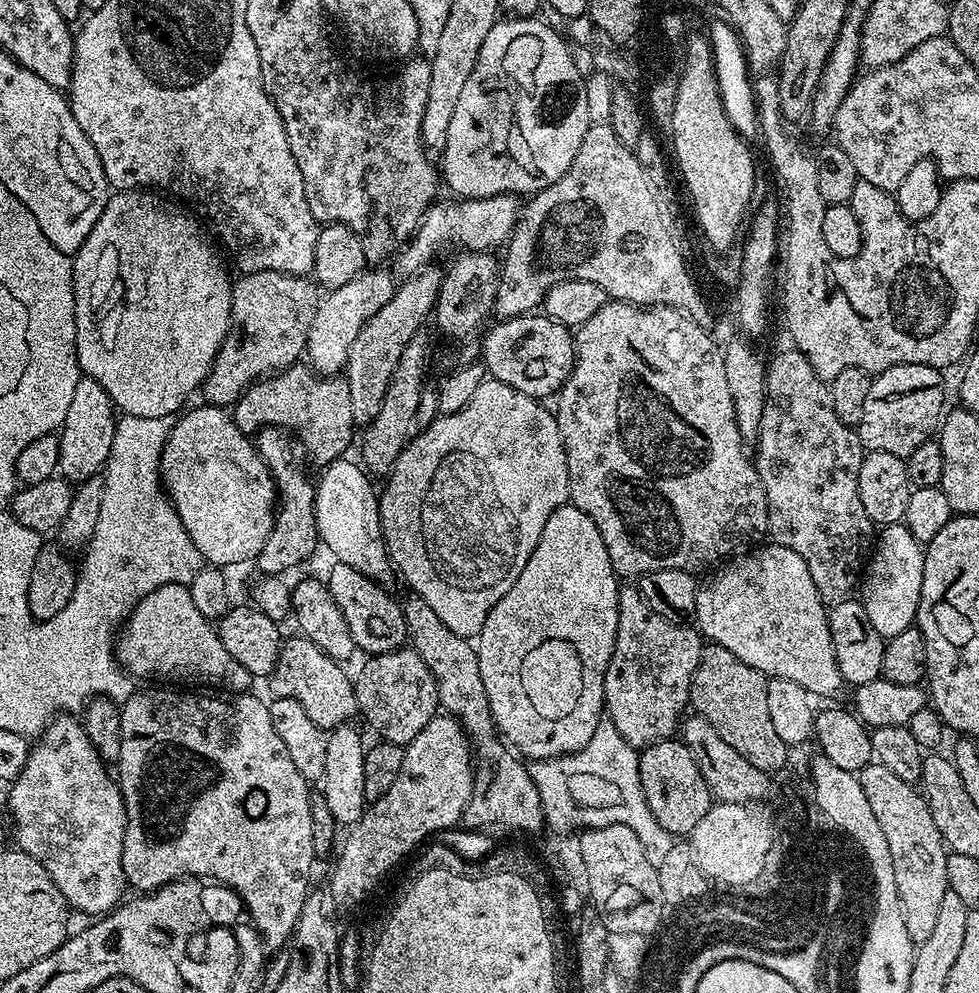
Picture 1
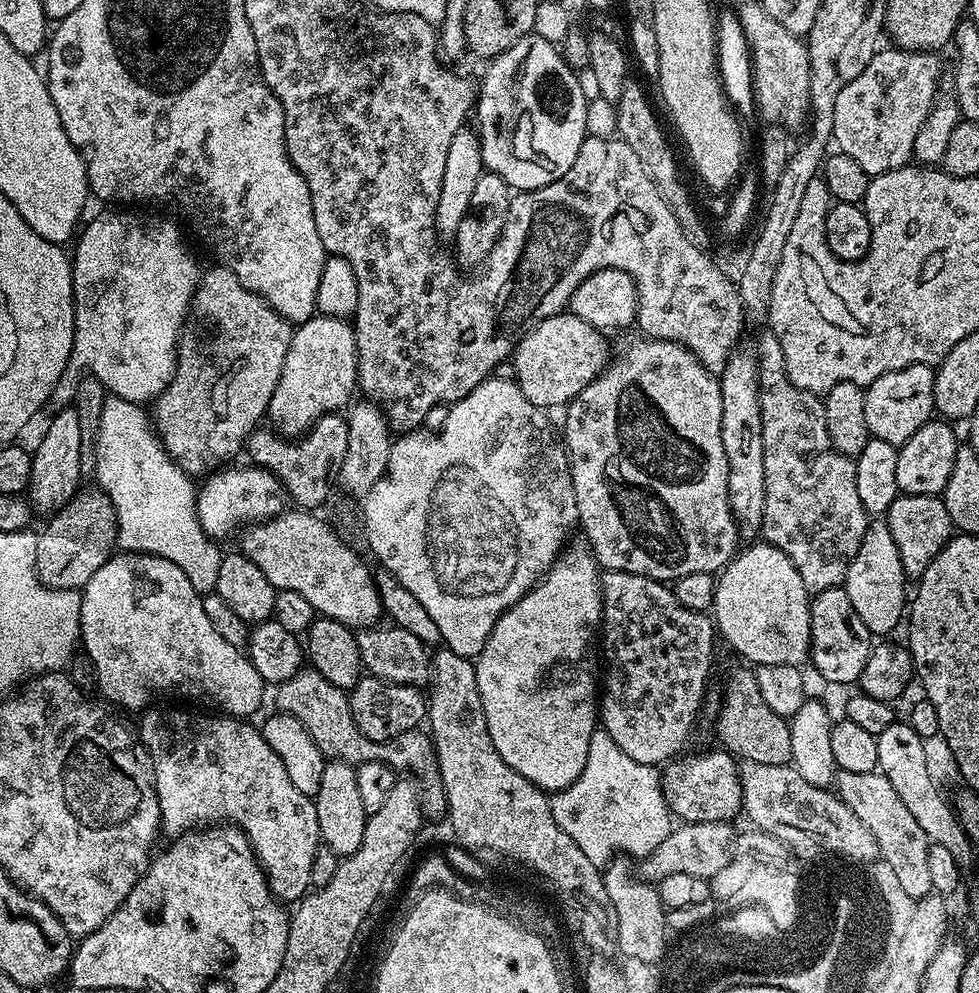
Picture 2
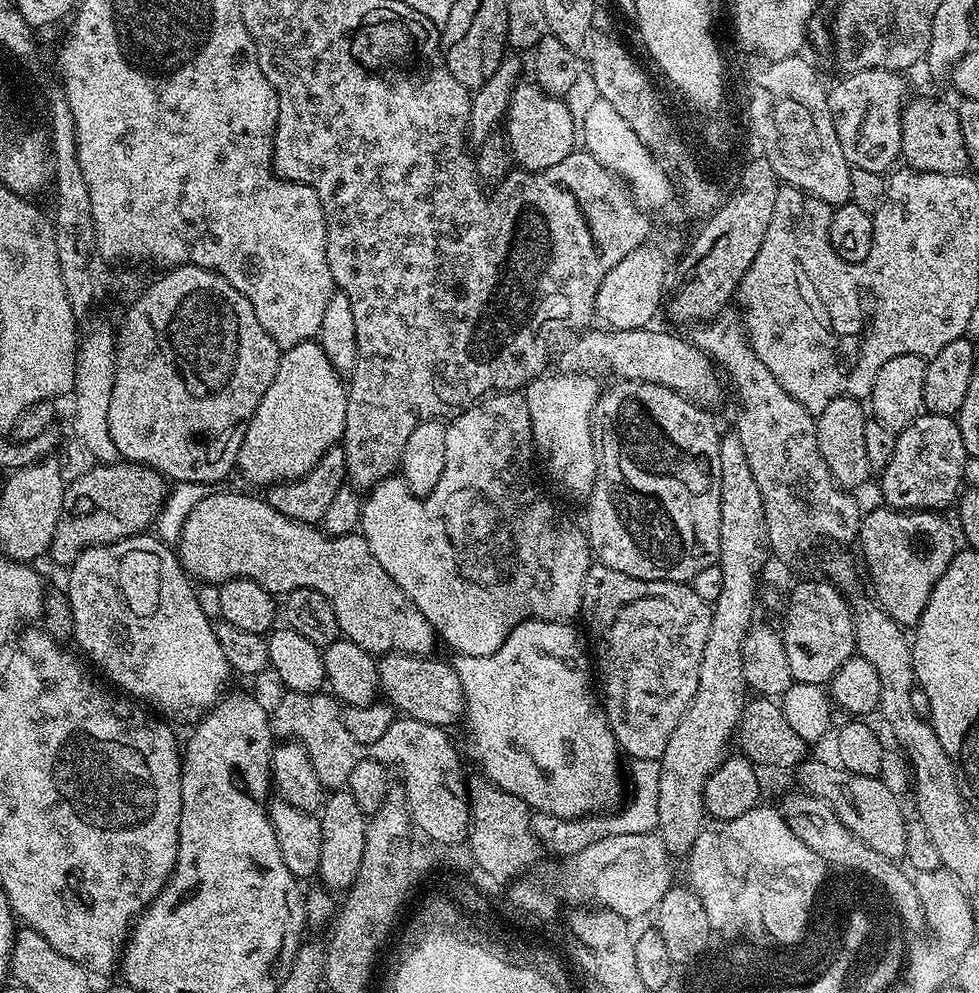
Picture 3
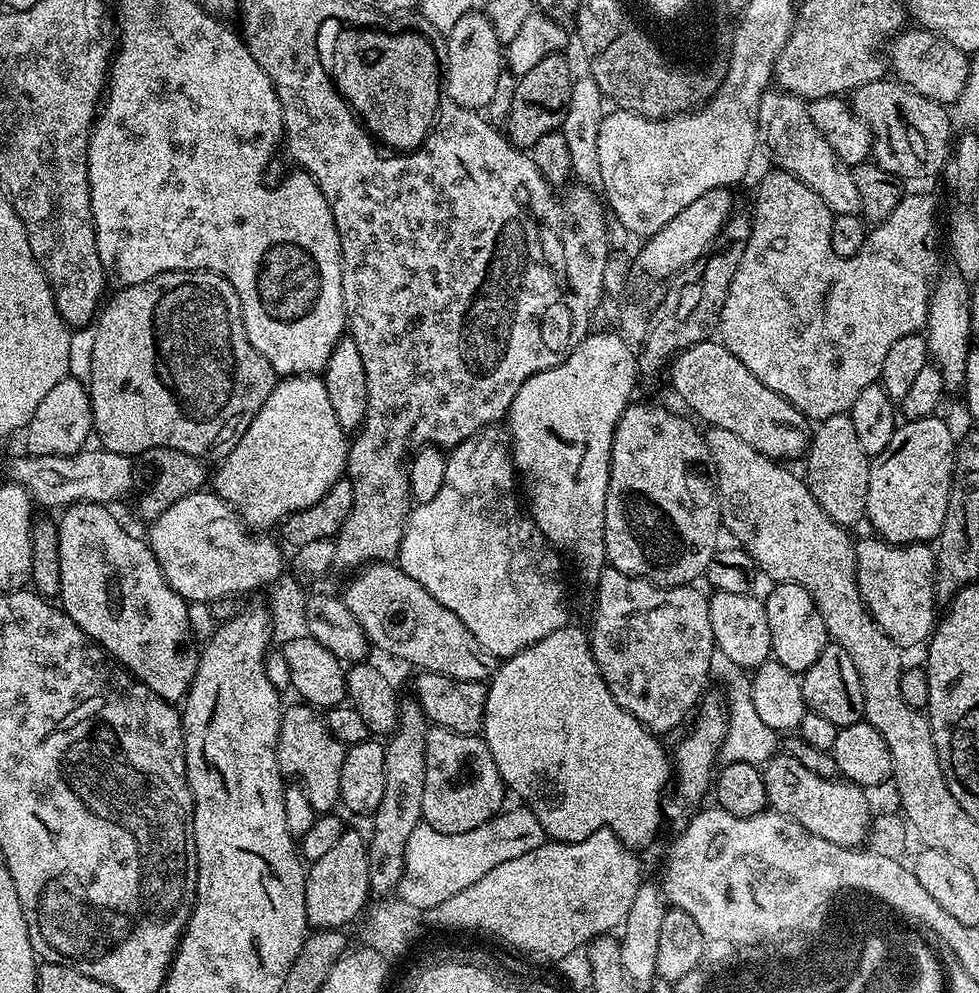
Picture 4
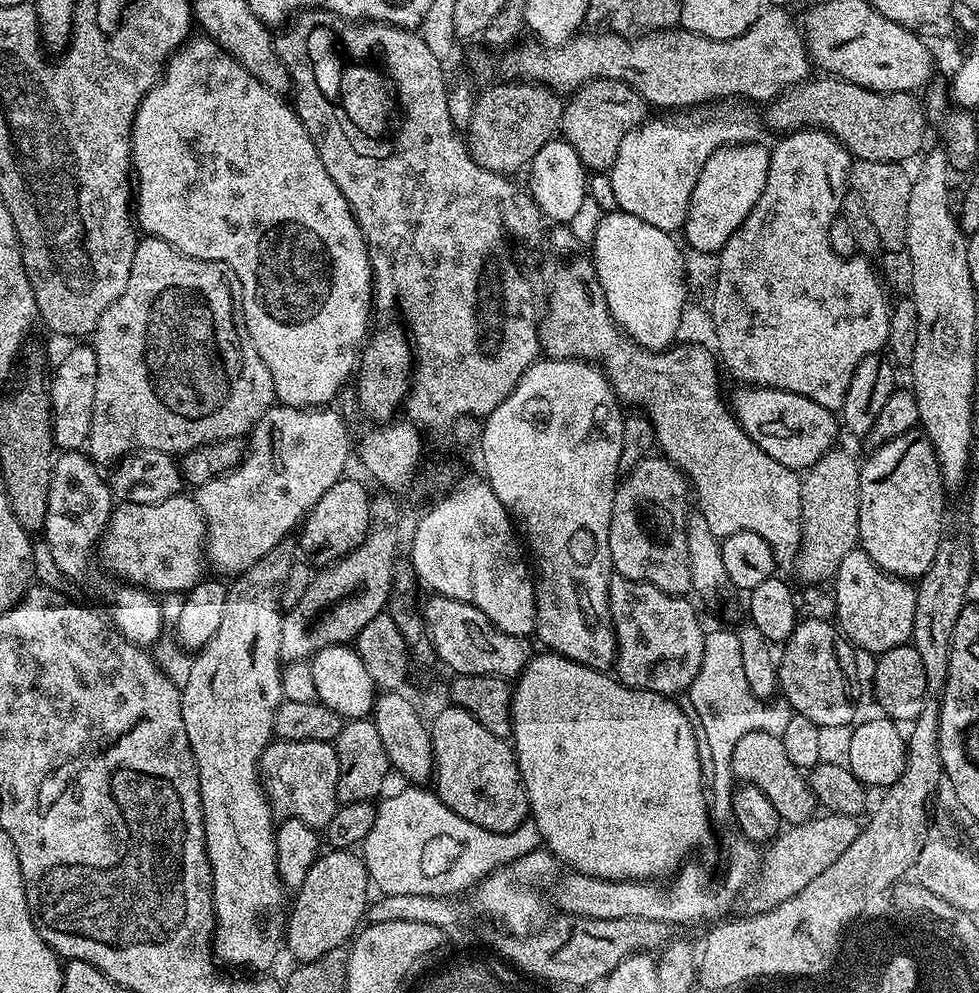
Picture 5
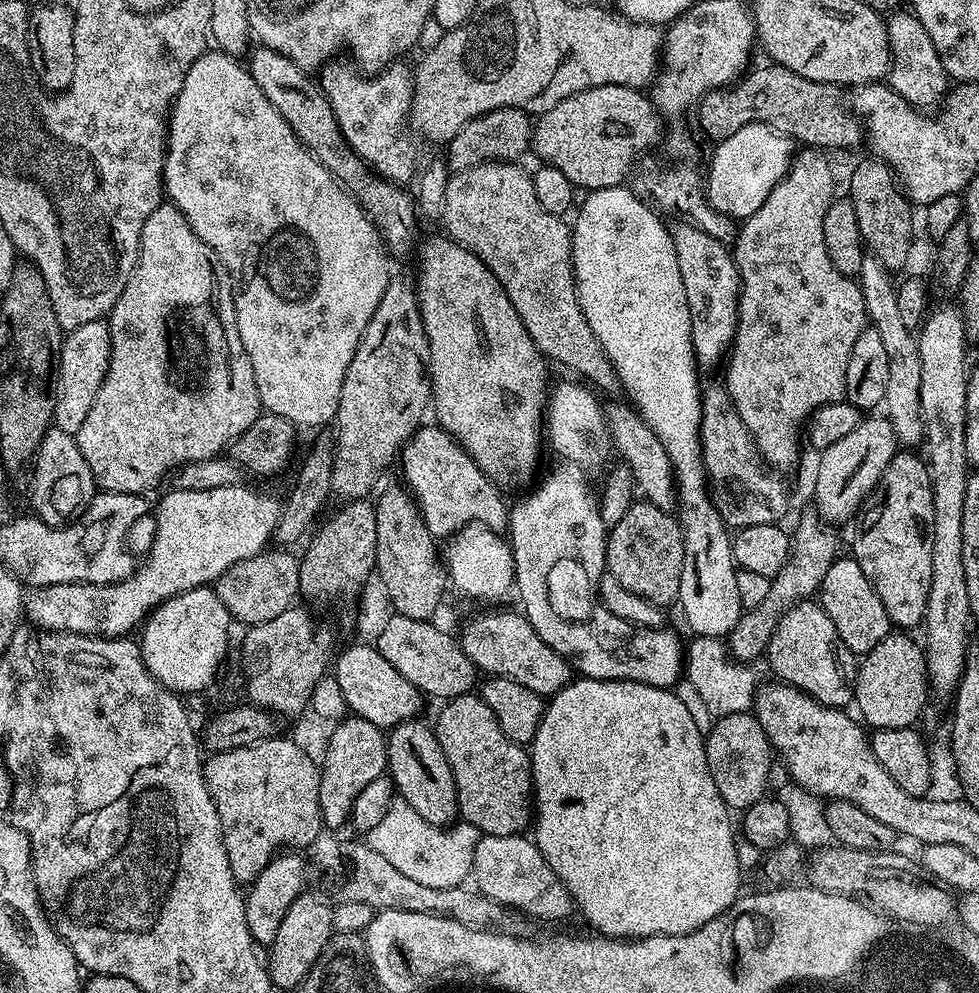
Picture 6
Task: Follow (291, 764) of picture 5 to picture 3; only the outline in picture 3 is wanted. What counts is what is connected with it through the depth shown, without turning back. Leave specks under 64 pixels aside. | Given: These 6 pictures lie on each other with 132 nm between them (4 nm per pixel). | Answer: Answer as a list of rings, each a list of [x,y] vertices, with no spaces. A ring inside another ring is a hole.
[[[324,690],[318,692],[285,691],[283,695],[284,697],[276,705],[271,705],[270,708],[273,737],[297,740],[306,750],[306,754],[310,756],[310,762],[314,764],[314,774],[318,774],[318,782],[322,782],[324,789],[343,789],[347,785],[354,766],[358,766],[358,762],[365,759],[366,748],[365,745],[354,742],[353,736],[350,735],[350,730],[346,730],[346,722],[342,715],[341,705]]]

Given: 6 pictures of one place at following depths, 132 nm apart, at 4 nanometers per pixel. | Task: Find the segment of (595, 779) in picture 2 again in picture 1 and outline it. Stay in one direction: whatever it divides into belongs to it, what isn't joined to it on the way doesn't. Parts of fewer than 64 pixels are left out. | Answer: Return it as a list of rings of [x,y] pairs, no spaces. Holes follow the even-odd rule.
[[[607,718],[601,719],[598,730],[594,730],[594,738],[590,738],[582,750],[570,756],[558,756],[554,760],[529,763],[528,773],[534,780],[534,786],[538,786],[544,819],[549,825],[553,824],[561,828],[558,829],[561,833],[568,834],[573,830],[625,824],[634,830],[634,834],[638,834],[638,842],[642,842],[648,851],[650,862],[660,869],[667,852],[673,846],[673,833],[664,829],[658,818],[650,814],[650,806],[642,790],[637,749],[629,746],[626,738],[618,734],[618,730]]]

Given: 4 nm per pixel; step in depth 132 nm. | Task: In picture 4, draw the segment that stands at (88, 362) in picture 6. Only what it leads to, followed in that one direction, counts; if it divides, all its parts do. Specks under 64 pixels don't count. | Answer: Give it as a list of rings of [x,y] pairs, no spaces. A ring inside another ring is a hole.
[[[66,378],[38,402],[38,410],[30,418],[26,429],[24,444],[27,455],[29,456],[72,456],[76,452],[85,451],[86,445],[93,439],[94,429],[92,426],[92,400],[88,396],[88,390],[85,381],[80,378]]]

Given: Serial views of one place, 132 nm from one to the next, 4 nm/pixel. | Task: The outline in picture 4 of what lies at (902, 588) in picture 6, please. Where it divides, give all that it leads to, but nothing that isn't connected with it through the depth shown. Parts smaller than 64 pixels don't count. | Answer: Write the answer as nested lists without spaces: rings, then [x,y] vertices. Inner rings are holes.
[[[933,414],[926,418],[917,420],[905,419],[897,427],[894,438],[890,438],[890,443],[886,445],[886,450],[882,450],[868,465],[868,489],[866,490],[866,513],[867,523],[872,523],[871,531],[879,539],[887,540],[890,544],[927,544],[935,541],[942,530],[942,518],[946,518],[946,502],[950,498],[950,482],[952,481],[952,471],[954,470],[954,458],[956,457],[957,437],[952,437],[952,428],[944,420],[939,420],[939,415]]]

